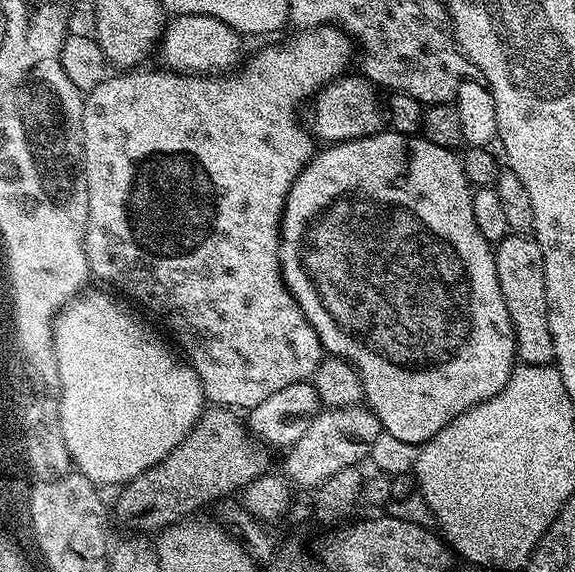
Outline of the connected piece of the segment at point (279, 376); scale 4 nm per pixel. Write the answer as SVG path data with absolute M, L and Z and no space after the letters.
M311 26L299 29L295 34L298 34L295 38L286 38L283 42L274 42L271 46L260 47L250 59L247 60L246 58L233 72L226 72L221 76L211 76L209 73L177 73L167 68L159 68L160 70L138 68L133 72L115 73L115 78L114 75L107 76L103 82L96 84L96 88L92 88L82 100L82 171L86 177L86 191L88 192L88 220L84 232L84 252L90 265L90 273L95 279L99 278L100 281L107 282L108 285L115 286L118 290L123 290L132 301L139 302L152 317L159 318L166 325L167 332L178 341L179 347L177 346L177 349L184 355L185 361L189 362L190 367L196 372L196 376L202 385L203 399L214 406L224 406L235 412L249 412L252 408L256 408L256 404L268 400L268 396L272 396L272 392L280 392L280 388L288 388L288 384L307 381L324 357L322 345L312 328L312 324L308 324L308 320L302 315L297 300L287 290L285 282L280 277L278 243L282 225L282 209L286 203L288 192L292 188L296 176L307 166L316 153L316 139L303 123L302 126L298 123L298 109L301 108L302 101L304 101L304 106L307 100L313 99L314 95L319 90L323 90L329 82L336 81L337 78L343 77L349 71L346 69L350 66L350 57L355 57L356 46L350 35L338 29L337 26Z

